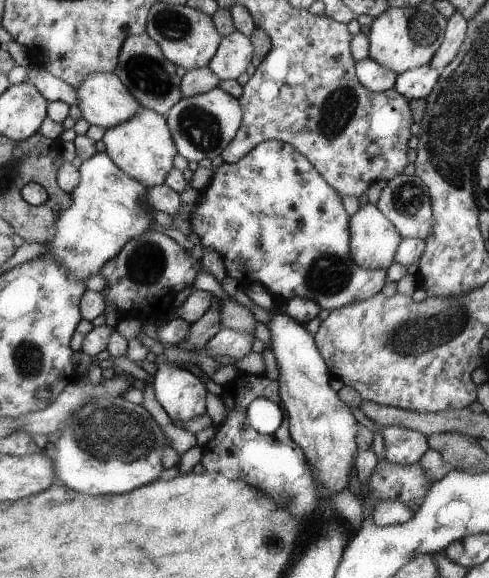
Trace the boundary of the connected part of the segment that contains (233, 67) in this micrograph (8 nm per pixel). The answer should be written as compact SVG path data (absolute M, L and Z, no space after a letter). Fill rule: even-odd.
M237 30L229 36L222 36L221 48L208 65L209 70L221 81L237 79L252 63L253 45L250 37Z

